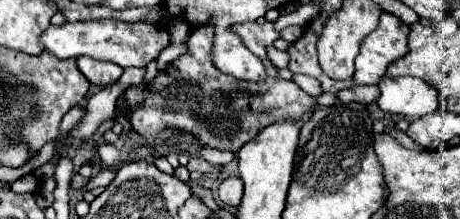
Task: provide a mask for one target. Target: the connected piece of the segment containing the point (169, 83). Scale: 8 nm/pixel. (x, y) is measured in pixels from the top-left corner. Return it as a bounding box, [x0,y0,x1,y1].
[125,22,317,151]

